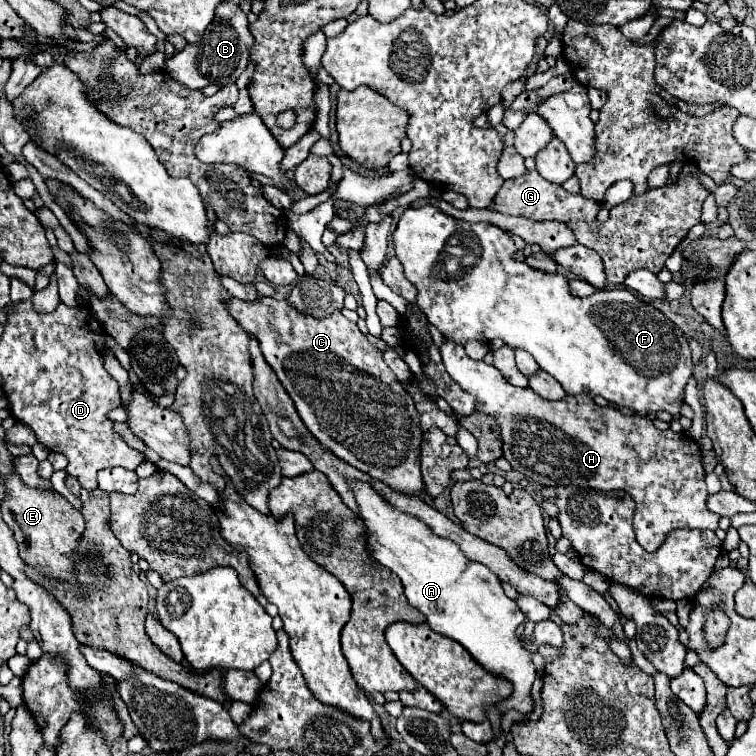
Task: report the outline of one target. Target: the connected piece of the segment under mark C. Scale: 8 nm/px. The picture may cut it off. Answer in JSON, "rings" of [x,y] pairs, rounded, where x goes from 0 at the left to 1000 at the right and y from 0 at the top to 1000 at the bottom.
{"rings":[[[345,393],[335,401],[306,396],[303,411],[327,440],[340,446],[353,480],[366,493],[377,517],[385,522],[398,557],[433,597],[528,652],[549,655],[560,649],[554,620],[554,591],[560,570],[546,525],[509,483],[507,467],[485,451],[470,427],[456,422],[451,411],[427,422],[417,422],[390,409],[380,396],[361,393]]]}

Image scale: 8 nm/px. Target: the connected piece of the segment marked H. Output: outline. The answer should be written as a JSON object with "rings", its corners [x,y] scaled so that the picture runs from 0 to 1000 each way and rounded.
{"rings":[[[591,446],[581,459],[581,467],[597,501],[612,517],[628,522],[628,541],[657,557],[665,581],[665,604],[681,623],[692,626],[694,634],[716,642],[766,642],[787,649],[829,649],[843,665],[837,684],[840,713],[858,731],[869,729],[890,700],[946,702],[951,697],[951,684],[933,668],[935,647],[933,623],[927,615],[927,594],[906,573],[890,573],[888,567],[872,570],[858,552],[824,549],[813,538],[792,538],[779,522],[750,522],[739,530],[713,528],[713,522],[708,522],[700,512],[676,512],[676,507],[671,507],[671,501],[665,501],[652,483],[620,475],[612,456],[599,454]]]}

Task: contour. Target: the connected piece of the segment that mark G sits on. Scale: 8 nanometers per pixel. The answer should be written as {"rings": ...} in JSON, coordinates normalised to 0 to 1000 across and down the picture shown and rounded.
{"rings":[[[694,226],[692,231],[681,237],[671,237],[663,253],[657,255],[655,266],[649,269],[652,279],[668,282],[668,284],[687,284],[687,287],[705,290],[705,292],[745,292],[745,295],[755,290],[787,292],[792,274],[795,271],[790,266],[782,266],[771,258],[755,258],[742,245],[721,239],[710,226]]]}

